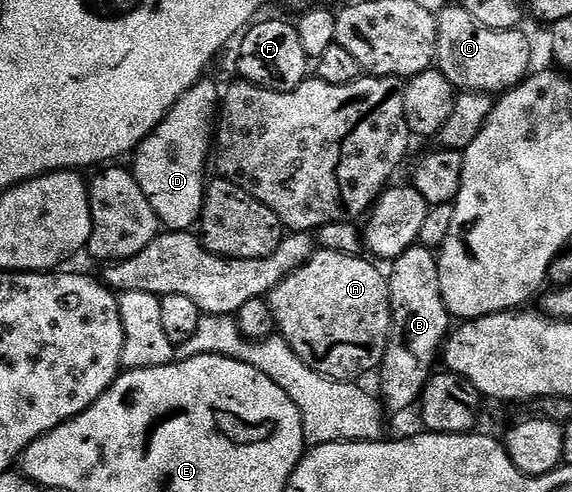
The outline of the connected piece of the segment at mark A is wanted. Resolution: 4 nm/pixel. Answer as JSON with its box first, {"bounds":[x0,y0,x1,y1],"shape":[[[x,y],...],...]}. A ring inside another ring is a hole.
{"bounds":[268,248,392,382],"shape":[[[321,248],[315,249],[314,255],[305,262],[299,270],[294,270],[283,280],[279,286],[268,295],[268,301],[272,308],[272,316],[276,323],[276,330],[281,337],[296,352],[296,356],[300,356],[300,360],[304,360],[316,372],[320,372],[326,378],[334,378],[338,382],[353,382],[362,380],[365,374],[370,374],[381,367],[384,360],[384,352],[390,343],[390,328],[392,326],[392,308],[390,307],[390,284],[385,273],[382,274],[373,266],[375,263],[369,257],[362,258],[358,254],[345,254],[344,252],[332,252]]]}

